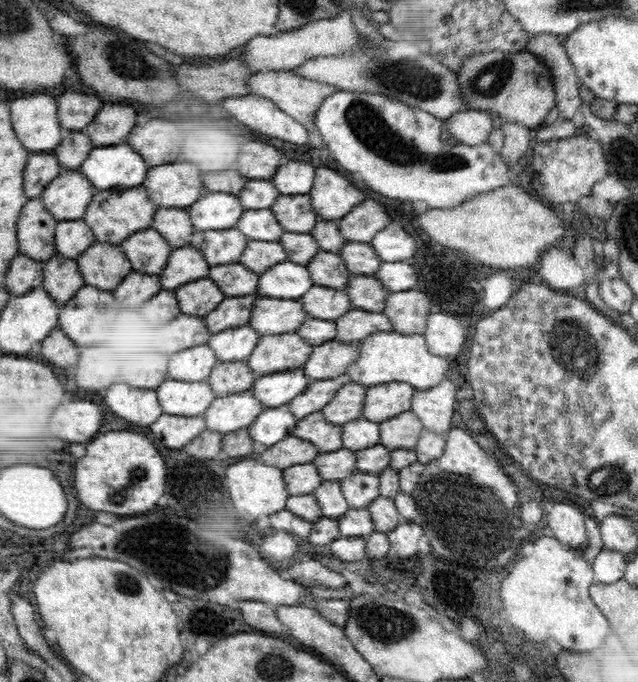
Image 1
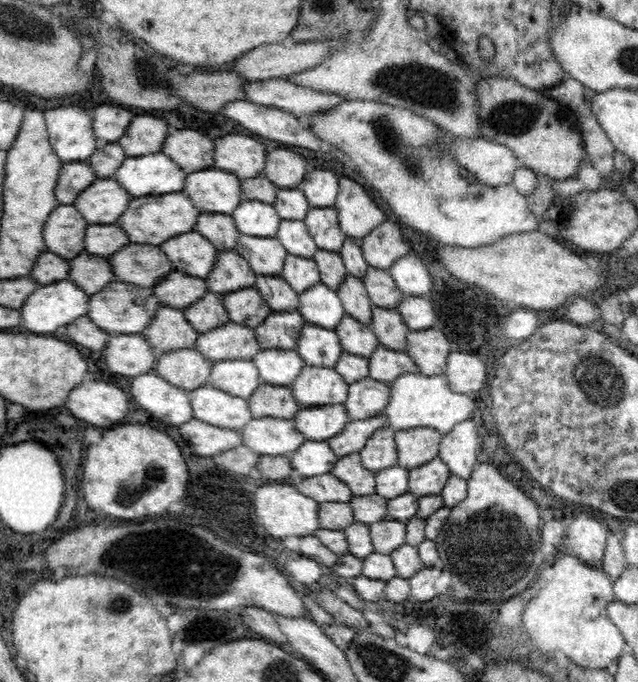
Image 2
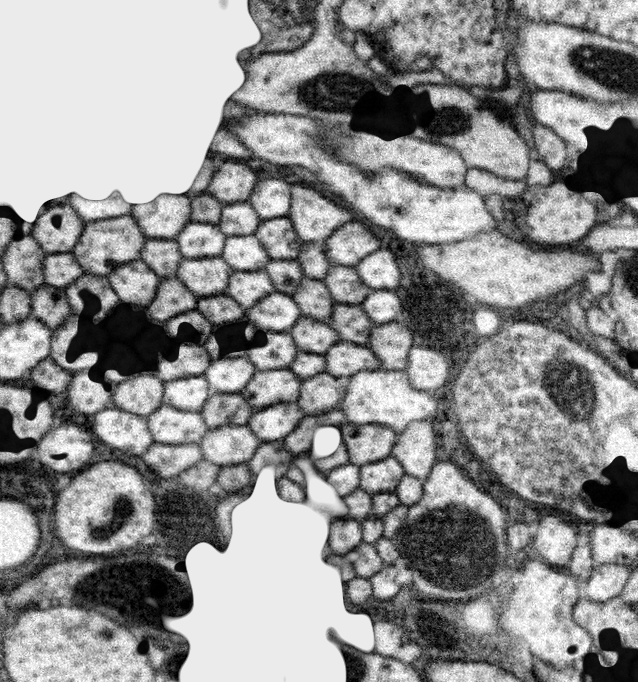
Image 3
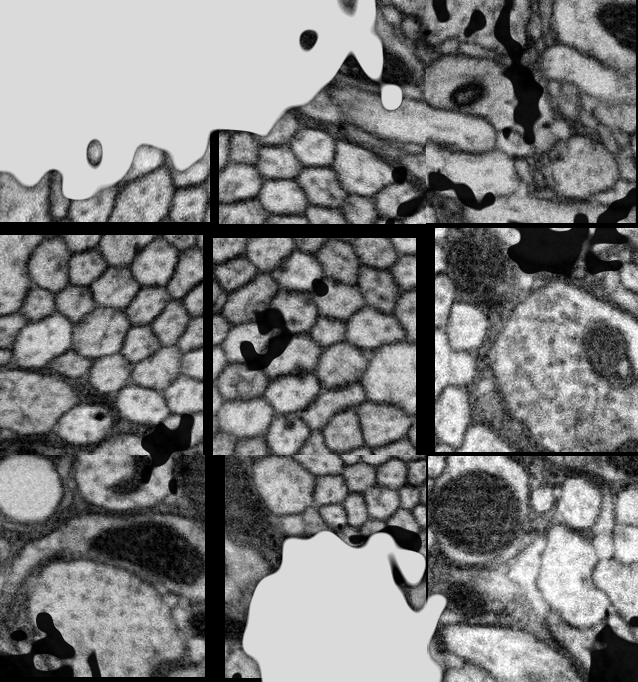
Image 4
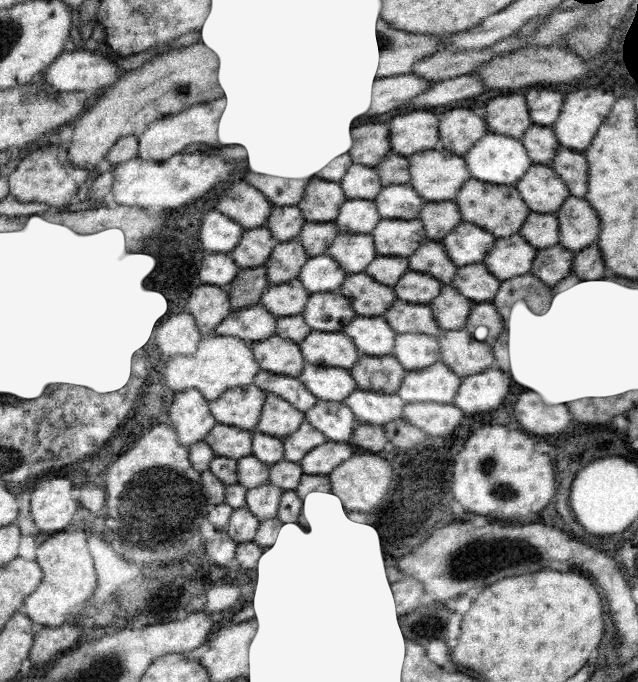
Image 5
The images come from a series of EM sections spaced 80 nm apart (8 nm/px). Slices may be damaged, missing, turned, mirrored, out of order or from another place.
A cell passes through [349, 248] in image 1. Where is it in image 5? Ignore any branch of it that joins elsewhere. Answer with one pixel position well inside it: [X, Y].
[256, 244]

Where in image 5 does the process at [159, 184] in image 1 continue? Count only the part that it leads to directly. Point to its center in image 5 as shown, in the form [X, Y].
[434, 175]

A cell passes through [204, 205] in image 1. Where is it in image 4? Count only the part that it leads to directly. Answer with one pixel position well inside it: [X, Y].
[236, 182]

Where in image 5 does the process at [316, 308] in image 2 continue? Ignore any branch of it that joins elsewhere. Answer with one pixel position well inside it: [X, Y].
[321, 274]

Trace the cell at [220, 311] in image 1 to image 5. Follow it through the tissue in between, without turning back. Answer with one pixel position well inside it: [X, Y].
[367, 298]

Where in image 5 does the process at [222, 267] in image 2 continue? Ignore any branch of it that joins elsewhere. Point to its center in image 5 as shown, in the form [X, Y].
[428, 259]

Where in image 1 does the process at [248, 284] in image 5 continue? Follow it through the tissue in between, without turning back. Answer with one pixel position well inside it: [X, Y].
[368, 294]

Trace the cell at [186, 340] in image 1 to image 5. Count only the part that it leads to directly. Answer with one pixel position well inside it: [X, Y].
[403, 318]

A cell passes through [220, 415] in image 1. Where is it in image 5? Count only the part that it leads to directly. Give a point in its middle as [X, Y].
[369, 408]

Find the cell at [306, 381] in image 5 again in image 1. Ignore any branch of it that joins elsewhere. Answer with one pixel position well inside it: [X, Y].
[276, 390]

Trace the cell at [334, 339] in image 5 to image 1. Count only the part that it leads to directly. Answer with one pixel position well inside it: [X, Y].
[279, 353]

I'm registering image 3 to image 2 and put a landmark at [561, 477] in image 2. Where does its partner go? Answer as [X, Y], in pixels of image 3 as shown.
[527, 483]

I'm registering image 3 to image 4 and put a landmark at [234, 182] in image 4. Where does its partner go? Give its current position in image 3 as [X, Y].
[203, 238]

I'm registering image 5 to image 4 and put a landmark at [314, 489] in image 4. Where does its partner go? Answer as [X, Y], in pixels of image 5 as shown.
[333, 488]

